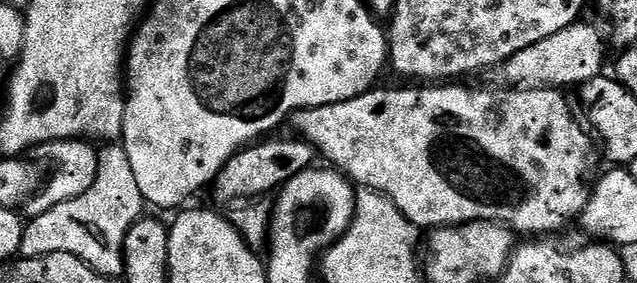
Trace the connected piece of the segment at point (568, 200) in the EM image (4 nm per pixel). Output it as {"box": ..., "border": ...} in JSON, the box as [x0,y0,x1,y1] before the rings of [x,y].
{"box":[290,83,601,235],"border":[[[444,83],[439,87],[416,88],[420,90],[373,87],[367,93],[358,95],[349,101],[330,103],[326,107],[300,109],[292,114],[290,125],[297,129],[295,132],[303,140],[308,141],[316,148],[317,154],[323,160],[324,157],[328,160],[325,162],[329,166],[335,167],[357,186],[373,193],[384,194],[405,219],[414,223],[421,230],[428,231],[433,227],[443,227],[445,225],[469,225],[472,221],[494,221],[511,227],[517,234],[552,235],[555,229],[562,228],[567,221],[575,222],[592,198],[594,182],[598,177],[596,164],[599,163],[601,154],[598,152],[598,145],[593,134],[591,132],[588,134],[580,126],[579,119],[572,114],[567,99],[563,97],[565,94],[559,89],[522,89],[519,87],[463,89],[460,85],[463,84]]]}

